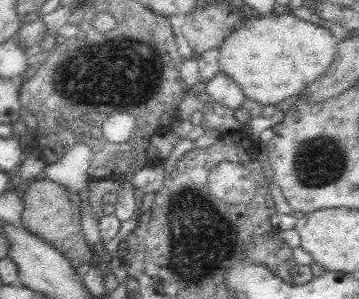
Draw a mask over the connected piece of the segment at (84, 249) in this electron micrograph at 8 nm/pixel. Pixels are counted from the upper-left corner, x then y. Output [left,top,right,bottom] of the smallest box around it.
[20,180,93,269]

